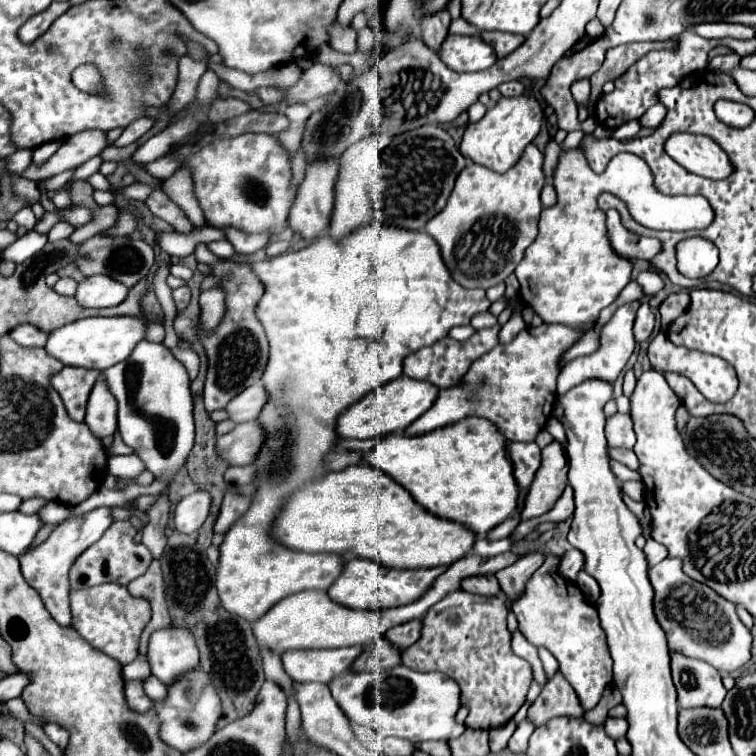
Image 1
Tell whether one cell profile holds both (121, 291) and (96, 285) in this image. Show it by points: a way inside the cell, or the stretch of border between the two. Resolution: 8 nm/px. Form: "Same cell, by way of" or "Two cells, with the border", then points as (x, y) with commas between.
Same cell, by way of (109, 291)

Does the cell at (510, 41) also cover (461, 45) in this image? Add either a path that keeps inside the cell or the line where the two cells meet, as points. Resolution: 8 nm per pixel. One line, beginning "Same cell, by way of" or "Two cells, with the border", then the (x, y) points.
Two cells, with the border (478, 33), (487, 44), (490, 44), (493, 47), (493, 50), (495, 51), (495, 54), (497, 55), (498, 59)

